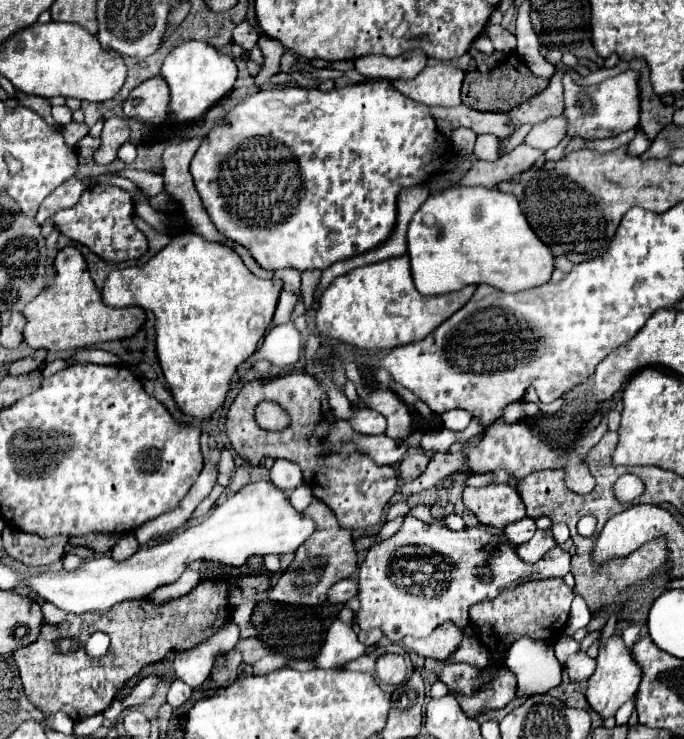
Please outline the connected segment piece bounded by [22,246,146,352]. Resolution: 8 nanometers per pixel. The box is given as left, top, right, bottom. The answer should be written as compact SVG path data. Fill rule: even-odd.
M66 246L56 256L58 276L52 284L48 284L28 306L24 306L22 314L26 316L24 326L24 342L30 348L46 348L46 350L68 350L82 348L104 340L120 340L130 338L146 320L146 312L138 306L128 308L110 308L102 304L100 292L96 290L84 256L74 246Z

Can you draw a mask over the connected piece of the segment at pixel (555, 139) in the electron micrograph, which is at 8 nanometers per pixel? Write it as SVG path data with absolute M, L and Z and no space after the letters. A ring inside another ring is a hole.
M556 116L544 122L538 122L530 128L530 132L526 134L524 142L530 144L532 148L540 148L540 150L550 150L554 146L558 146L558 142L566 136L566 120L564 116Z

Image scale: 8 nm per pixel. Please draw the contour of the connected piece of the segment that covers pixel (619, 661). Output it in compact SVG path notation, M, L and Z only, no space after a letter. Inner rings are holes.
M612 636L598 652L598 658L596 658L596 670L594 674L588 678L588 688L586 688L586 700L590 704L590 708L594 712L598 712L602 718L608 718L608 716L614 716L616 710L634 698L636 690L638 690L638 684L640 684L640 678L642 678L642 670L638 668L638 664L632 660L630 656L630 650L624 646L622 638L620 636Z

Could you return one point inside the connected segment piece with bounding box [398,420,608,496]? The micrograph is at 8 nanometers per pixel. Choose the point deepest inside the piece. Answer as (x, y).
(507, 450)

